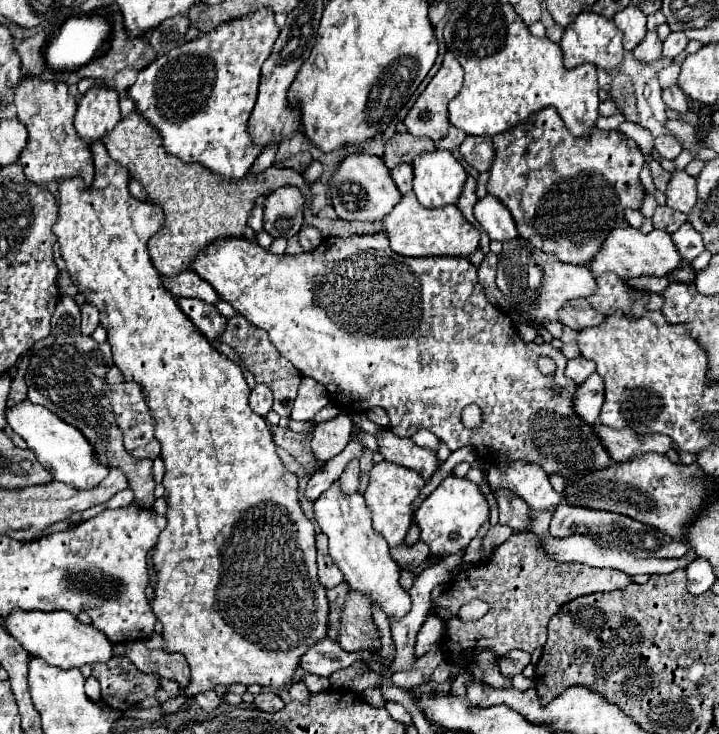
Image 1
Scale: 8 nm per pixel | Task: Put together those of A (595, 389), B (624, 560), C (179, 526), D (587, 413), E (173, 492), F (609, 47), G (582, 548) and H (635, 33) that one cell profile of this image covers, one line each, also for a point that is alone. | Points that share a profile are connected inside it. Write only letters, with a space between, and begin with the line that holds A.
A D
B G
C E
F
H

